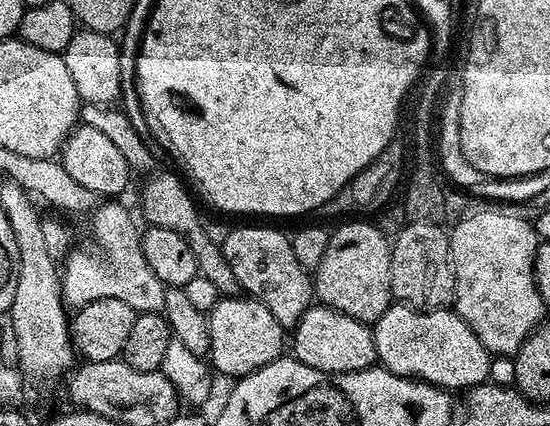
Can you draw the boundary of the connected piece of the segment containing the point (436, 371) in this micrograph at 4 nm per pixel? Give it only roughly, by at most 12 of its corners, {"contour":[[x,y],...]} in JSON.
{"contour":[[394,304],[377,362],[450,392],[488,379],[490,352],[456,309]]}

